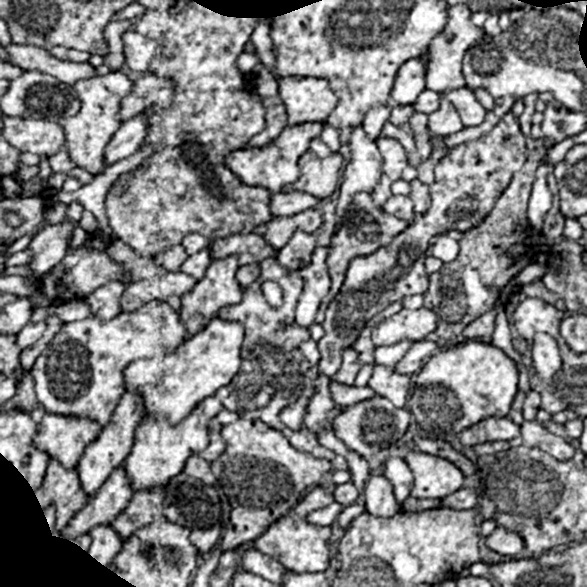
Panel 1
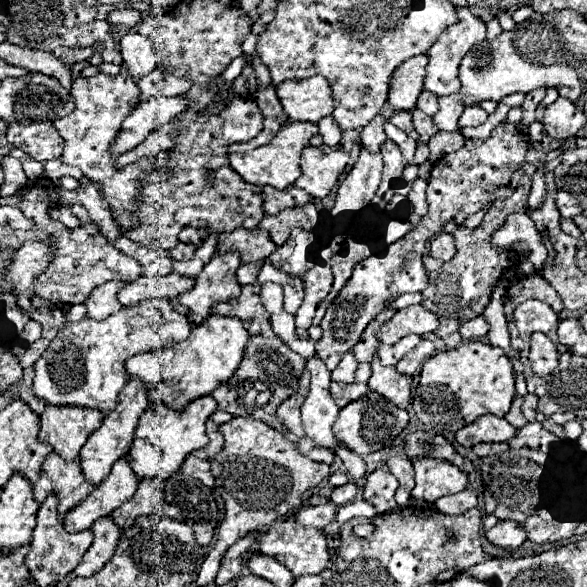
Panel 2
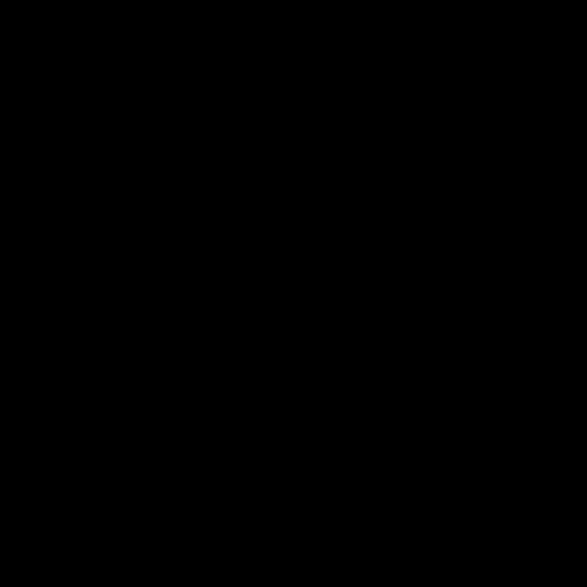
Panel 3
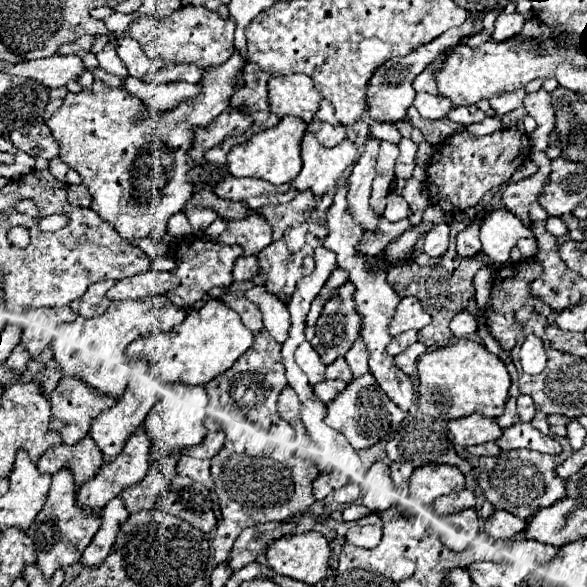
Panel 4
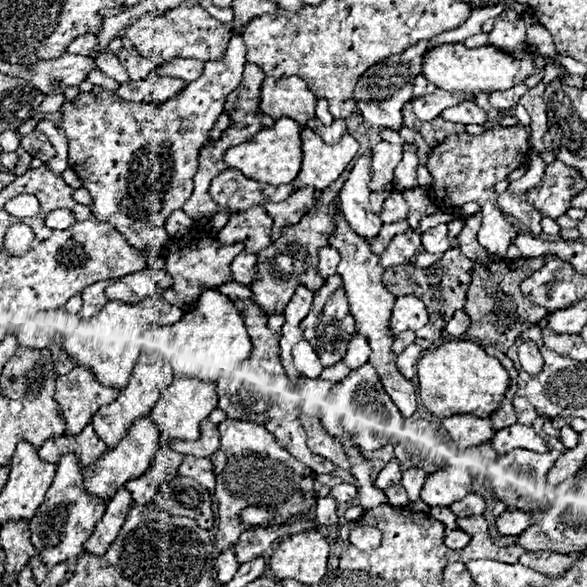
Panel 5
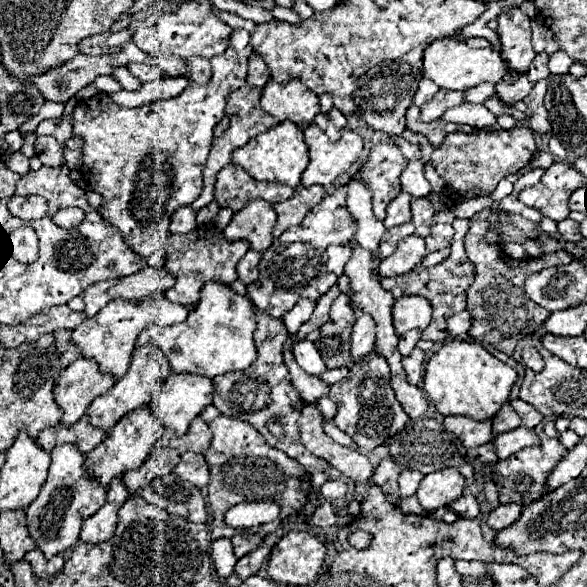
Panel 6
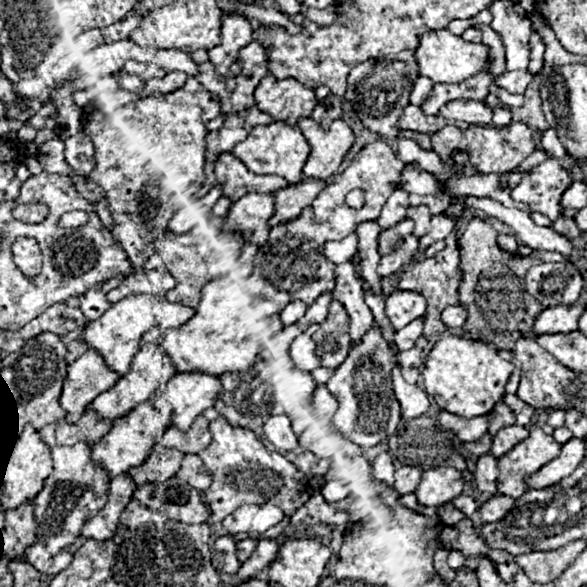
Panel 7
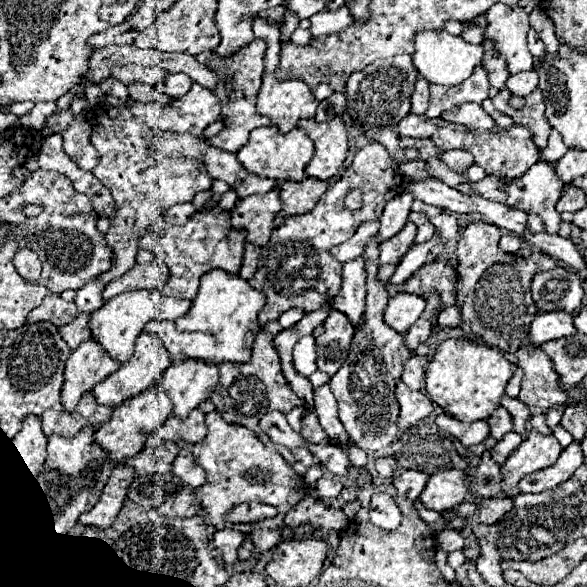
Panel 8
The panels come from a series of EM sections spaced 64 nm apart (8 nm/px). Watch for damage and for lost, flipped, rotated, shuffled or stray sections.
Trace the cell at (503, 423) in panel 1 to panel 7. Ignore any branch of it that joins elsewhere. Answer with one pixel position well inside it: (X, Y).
(469, 430)

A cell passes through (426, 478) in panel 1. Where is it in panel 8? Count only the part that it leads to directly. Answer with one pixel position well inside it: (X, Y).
(446, 490)

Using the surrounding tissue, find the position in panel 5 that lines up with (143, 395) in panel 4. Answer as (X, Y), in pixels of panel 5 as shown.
(144, 395)

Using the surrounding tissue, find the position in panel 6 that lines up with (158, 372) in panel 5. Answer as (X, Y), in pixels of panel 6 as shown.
(153, 371)

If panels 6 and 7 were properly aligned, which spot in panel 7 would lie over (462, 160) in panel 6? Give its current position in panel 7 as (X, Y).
(460, 156)

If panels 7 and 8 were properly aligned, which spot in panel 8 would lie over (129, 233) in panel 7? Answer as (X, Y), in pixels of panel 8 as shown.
(127, 229)

